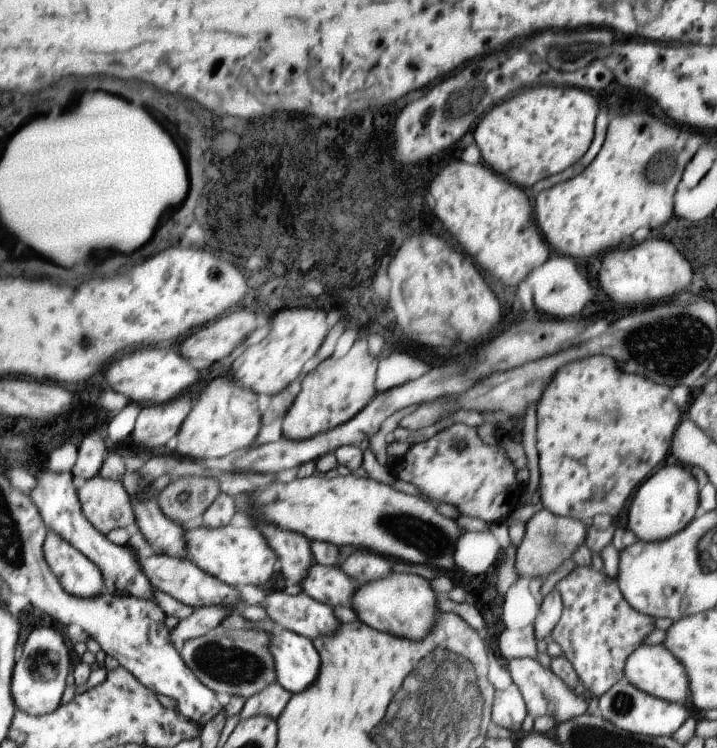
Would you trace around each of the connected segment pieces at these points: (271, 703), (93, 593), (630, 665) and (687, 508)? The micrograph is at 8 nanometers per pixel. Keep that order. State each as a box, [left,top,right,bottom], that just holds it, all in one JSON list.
[[240,682,291,721],[44,530,106,598],[624,645,689,705],[627,461,697,542]]

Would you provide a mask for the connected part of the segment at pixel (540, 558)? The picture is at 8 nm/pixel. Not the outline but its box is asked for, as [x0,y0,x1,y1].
[507,501,616,578]

